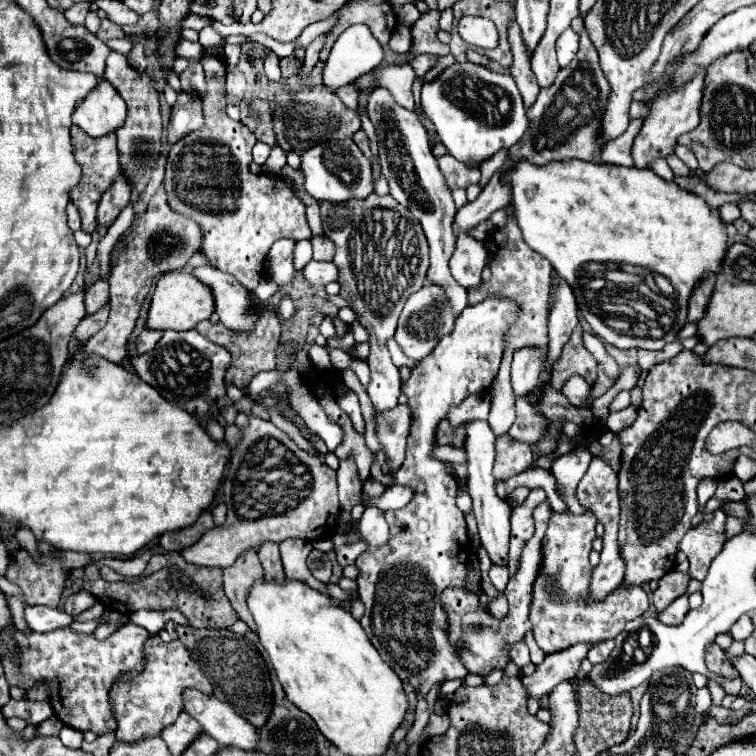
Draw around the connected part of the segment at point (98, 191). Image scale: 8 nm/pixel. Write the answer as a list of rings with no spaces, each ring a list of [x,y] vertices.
[[[72,126],[70,132],[72,132],[74,158],[76,158],[76,162],[82,168],[82,178],[70,190],[70,200],[78,208],[78,212],[82,216],[82,230],[86,230],[86,232],[92,234],[96,230],[96,210],[98,210],[98,202],[100,202],[104,190],[108,190],[108,186],[112,186],[116,174],[120,172],[118,148],[116,148],[116,134],[106,134],[104,138],[88,138],[88,134],[84,134],[76,126]]]

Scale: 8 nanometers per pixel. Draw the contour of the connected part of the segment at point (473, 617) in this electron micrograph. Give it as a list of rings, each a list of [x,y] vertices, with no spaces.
[[[548,500],[538,504],[534,508],[532,516],[534,522],[536,522],[536,532],[534,532],[534,538],[528,540],[528,546],[524,546],[520,570],[508,582],[506,598],[508,598],[508,604],[510,604],[510,612],[504,620],[496,620],[490,612],[480,608],[478,596],[470,594],[468,590],[448,588],[442,594],[442,606],[450,616],[450,632],[448,632],[450,640],[452,640],[452,644],[458,646],[460,656],[464,660],[464,666],[468,666],[470,674],[486,676],[494,668],[504,668],[506,662],[508,662],[508,652],[506,652],[508,644],[520,642],[524,638],[524,632],[530,628],[528,614],[530,614],[530,604],[532,604],[532,588],[534,588],[534,580],[536,580],[540,566],[542,566],[542,540],[544,540],[544,534],[546,534],[548,520],[552,516],[552,508],[550,508]]]

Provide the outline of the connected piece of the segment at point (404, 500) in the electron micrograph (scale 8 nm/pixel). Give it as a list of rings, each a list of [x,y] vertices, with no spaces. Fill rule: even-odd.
[[[396,484],[396,486],[390,486],[380,498],[370,498],[370,506],[380,506],[382,510],[404,508],[404,506],[412,500],[414,494],[416,494],[416,492],[414,492],[412,488]]]

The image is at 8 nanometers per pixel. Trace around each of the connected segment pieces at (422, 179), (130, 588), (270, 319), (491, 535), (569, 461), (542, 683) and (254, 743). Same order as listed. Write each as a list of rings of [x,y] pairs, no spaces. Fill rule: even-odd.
[[[376,88],[370,94],[368,116],[378,134],[380,166],[382,166],[382,174],[388,178],[390,194],[394,196],[394,200],[398,200],[402,206],[406,206],[414,214],[414,218],[422,224],[424,234],[428,238],[430,268],[426,274],[426,284],[436,284],[446,292],[446,300],[452,306],[454,318],[458,318],[462,310],[468,306],[468,292],[452,278],[448,268],[448,260],[456,248],[456,236],[452,230],[456,206],[452,200],[452,190],[448,188],[438,168],[438,162],[430,152],[426,130],[420,124],[416,112],[400,108],[386,88]]]
[[[166,552],[168,566],[152,576],[146,576],[138,582],[106,582],[100,576],[100,570],[96,564],[90,564],[86,568],[84,576],[84,590],[90,592],[104,608],[120,612],[120,614],[132,614],[136,610],[168,610],[178,608],[188,618],[190,626],[194,628],[230,628],[238,614],[230,606],[224,586],[222,586],[222,570],[220,568],[204,568],[194,566],[182,558],[180,552]]]
[[[260,304],[260,322],[256,324],[256,330],[252,334],[236,334],[236,332],[228,330],[224,324],[212,324],[210,320],[196,324],[196,330],[202,336],[206,336],[210,342],[224,346],[230,352],[232,362],[230,362],[230,368],[226,370],[226,380],[236,384],[238,388],[248,386],[256,374],[276,368],[276,346],[278,346],[278,338],[280,338],[280,320],[272,310],[264,308],[262,304]]]
[[[468,420],[466,422],[466,438],[464,438],[464,450],[466,450],[466,468],[468,468],[468,482],[466,488],[474,502],[474,516],[478,522],[478,536],[482,542],[482,548],[488,552],[492,564],[506,566],[508,564],[508,540],[510,540],[510,504],[502,500],[494,486],[496,478],[492,476],[492,464],[494,464],[494,440],[492,428],[486,420]]]
[[[578,446],[578,448],[574,448],[572,454],[562,454],[562,458],[558,458],[552,466],[552,474],[556,478],[556,488],[562,496],[562,500],[568,504],[568,510],[572,514],[586,512],[586,508],[582,508],[576,498],[576,486],[582,480],[582,476],[586,474],[590,460],[592,460],[592,454],[588,452],[588,448]]]
[[[576,644],[568,650],[560,650],[560,654],[548,654],[544,662],[536,666],[532,676],[522,676],[528,694],[542,698],[544,694],[550,694],[556,684],[576,678],[580,664],[592,646],[594,644]]]
[[[186,690],[184,702],[186,702],[186,712],[192,718],[196,718],[202,724],[204,732],[210,734],[214,740],[218,740],[218,744],[222,748],[230,746],[230,748],[238,748],[238,750],[258,750],[258,730],[248,720],[244,720],[240,714],[236,714],[236,710],[232,710],[232,706],[220,702],[214,696],[200,694],[198,690]]]

